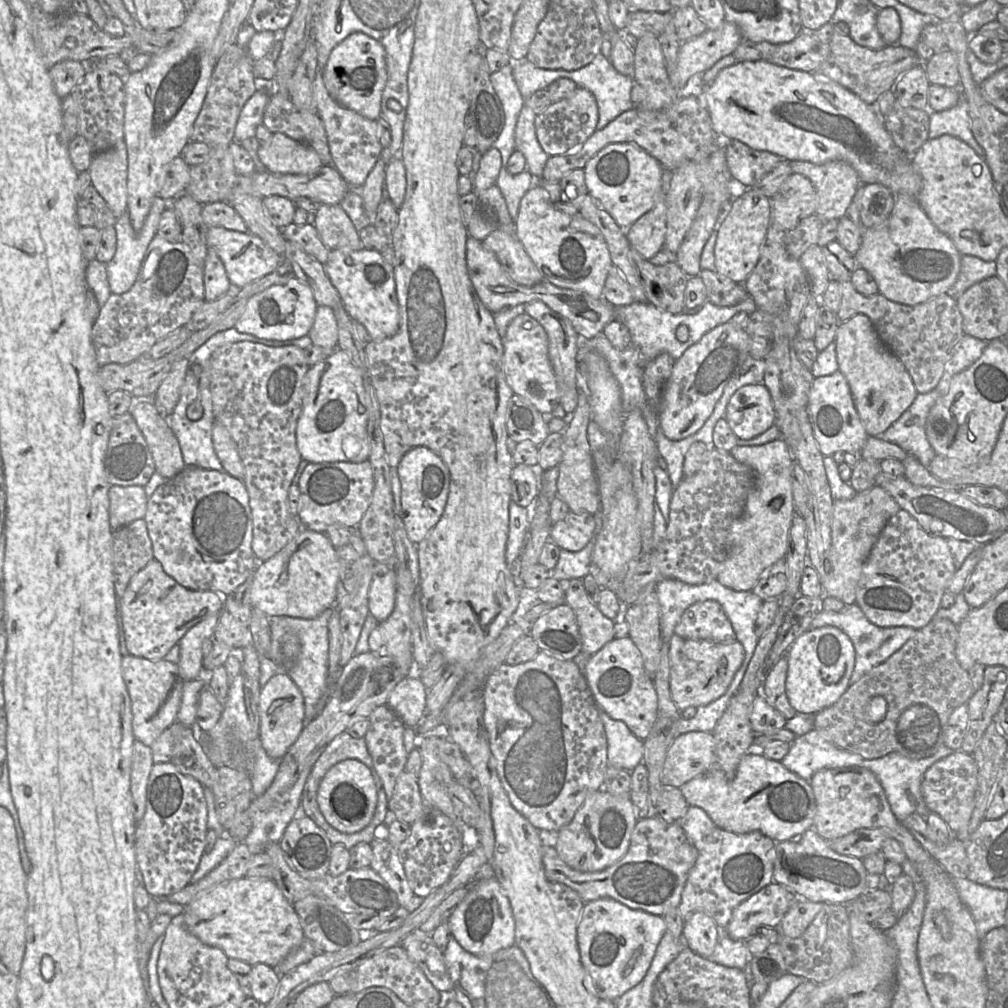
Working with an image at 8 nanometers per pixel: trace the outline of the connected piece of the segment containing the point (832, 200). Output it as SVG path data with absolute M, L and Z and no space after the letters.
M835 160L823 164L790 161L792 173L805 176L817 195L815 214L823 221L841 219L861 186L856 170L847 162Z

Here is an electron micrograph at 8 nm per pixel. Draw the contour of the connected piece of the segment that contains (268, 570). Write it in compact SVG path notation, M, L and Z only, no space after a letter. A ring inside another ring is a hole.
M302 529L277 555L259 562L249 589L252 609L258 609L268 617L315 618L333 607L338 576L337 551L326 533Z

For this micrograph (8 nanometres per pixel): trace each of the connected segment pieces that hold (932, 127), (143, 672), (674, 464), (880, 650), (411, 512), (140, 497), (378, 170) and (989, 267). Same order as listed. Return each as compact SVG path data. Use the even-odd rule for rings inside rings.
M961 98L953 107L943 111L930 111L929 138L949 134L960 138L984 158L985 151L976 141L970 127L968 103Z
M127 654L121 662L132 710L132 731L136 740L150 746L160 734L177 722L183 679L179 666L167 660L149 660Z
M658 428L655 435L657 452L666 462L666 470L673 488L683 479L683 462L688 448L697 441L692 435L681 440L670 440Z
M856 603L846 605L840 612L822 610L813 618L809 629L817 629L823 626L834 626L839 628L853 643L855 650L855 663L849 679L849 685L858 681L863 675L884 662L893 653L899 650L916 631L912 627L878 627L866 618Z
M426 447L409 450L396 468L401 483L402 522L408 538L421 542L440 520L449 493L450 474L443 460Z
M114 486L109 489L109 522L118 530L135 520L144 519L148 496L142 486Z
M380 158L370 171L365 183L355 191L362 197L364 208L369 220L369 225L373 225L379 205L387 199L385 189L385 167L384 159Z
M962 255L960 272L949 293L957 298L972 285L996 276L996 271L995 261L984 261L976 256Z

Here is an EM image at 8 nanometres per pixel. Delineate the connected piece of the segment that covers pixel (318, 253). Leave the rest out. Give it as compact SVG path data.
M291 223L280 228L280 232L286 241L295 242L307 254L322 264L327 262L330 249L324 245L317 229L312 224L298 225Z

